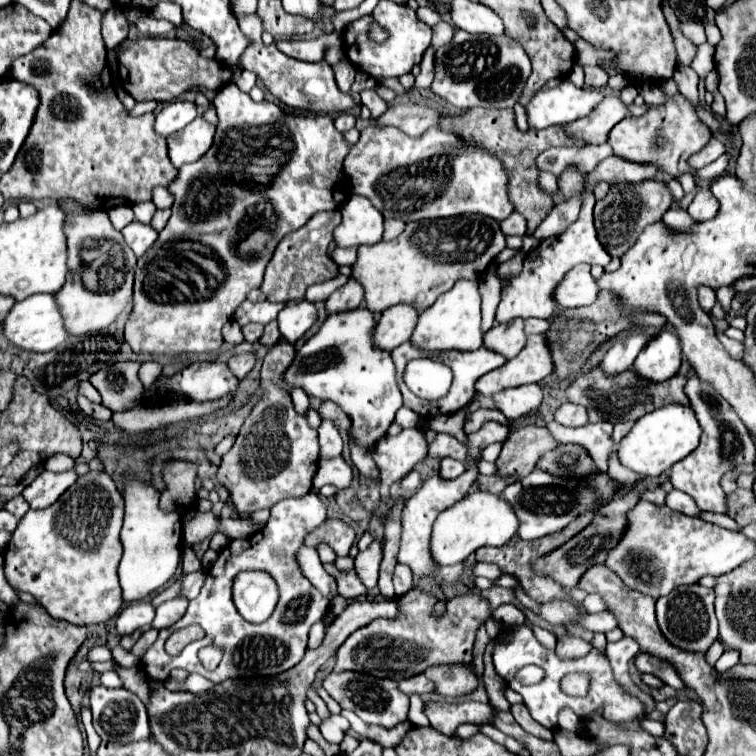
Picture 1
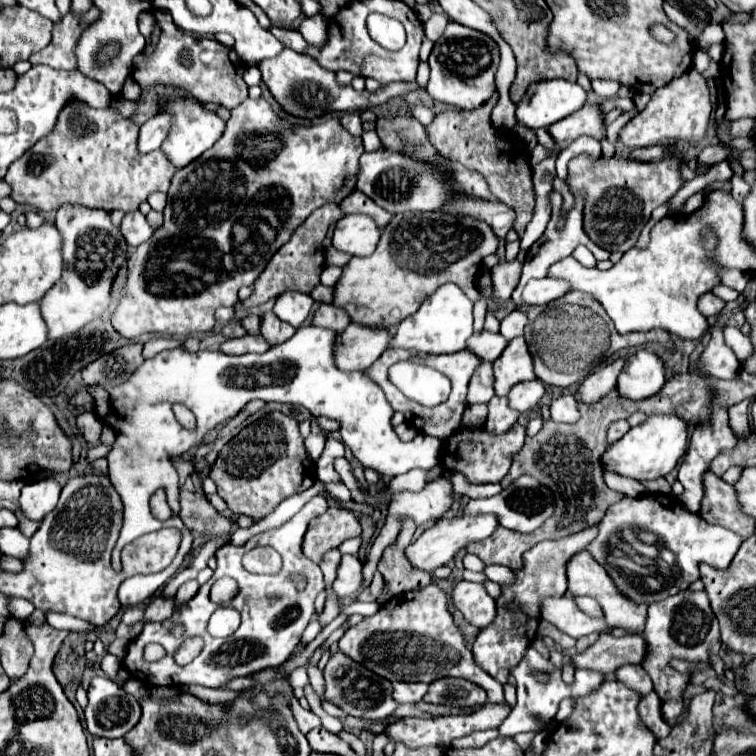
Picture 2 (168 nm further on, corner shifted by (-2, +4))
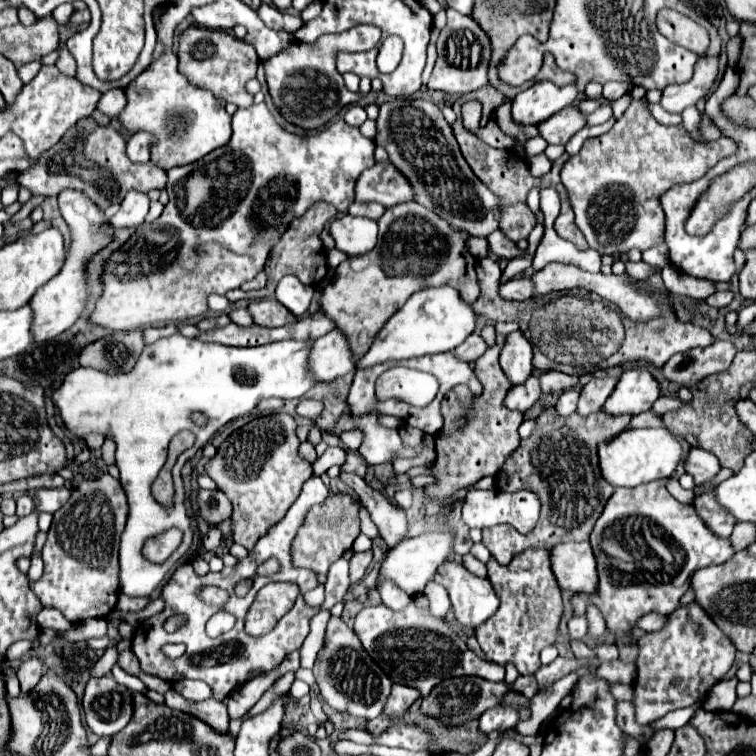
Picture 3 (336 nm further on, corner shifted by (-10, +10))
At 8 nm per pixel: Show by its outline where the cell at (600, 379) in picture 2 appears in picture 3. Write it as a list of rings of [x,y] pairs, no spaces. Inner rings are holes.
[[[596,376],[592,378],[588,384],[584,384],[582,388],[582,394],[580,394],[580,400],[578,400],[578,414],[586,416],[586,414],[592,414],[592,412],[598,412],[606,398],[612,394],[614,386],[616,386],[618,378],[616,376]]]

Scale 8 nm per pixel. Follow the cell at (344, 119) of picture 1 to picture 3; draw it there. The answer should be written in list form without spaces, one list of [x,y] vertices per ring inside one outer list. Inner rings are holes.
[[[352,106],[352,108],[346,112],[344,120],[346,120],[350,126],[362,126],[362,122],[366,120],[366,110],[364,110],[362,106]]]

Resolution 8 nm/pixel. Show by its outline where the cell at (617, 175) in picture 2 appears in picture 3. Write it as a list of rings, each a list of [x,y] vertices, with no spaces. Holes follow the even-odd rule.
[[[634,100],[622,114],[622,118],[616,120],[610,132],[584,142],[582,150],[564,164],[560,178],[568,190],[572,210],[576,214],[576,226],[584,234],[588,246],[598,250],[602,256],[612,252],[622,252],[624,256],[632,248],[646,250],[660,244],[664,230],[664,214],[658,198],[662,198],[662,194],[670,190],[670,186],[702,178],[712,166],[716,166],[718,160],[736,154],[736,150],[738,144],[726,136],[716,142],[698,144],[690,138],[682,124],[662,126],[646,110],[646,100]]]

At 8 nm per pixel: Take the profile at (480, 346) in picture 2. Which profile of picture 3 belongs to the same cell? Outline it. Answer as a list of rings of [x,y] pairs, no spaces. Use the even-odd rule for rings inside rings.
[[[470,334],[470,338],[466,338],[466,342],[462,342],[462,346],[458,346],[454,352],[458,358],[466,360],[466,362],[474,362],[478,360],[484,352],[488,350],[488,344],[486,340],[480,336],[480,334]]]

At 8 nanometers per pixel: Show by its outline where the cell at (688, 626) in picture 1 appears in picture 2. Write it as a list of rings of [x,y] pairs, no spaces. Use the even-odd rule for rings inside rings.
[[[682,590],[676,596],[670,596],[662,602],[654,602],[648,606],[648,620],[642,630],[646,640],[646,656],[642,660],[642,668],[654,682],[654,692],[660,698],[662,718],[672,722],[684,710],[684,690],[690,684],[690,672],[678,672],[670,666],[674,658],[686,662],[708,662],[710,656],[716,656],[722,648],[718,620],[710,610],[710,602],[704,590],[690,592]]]

